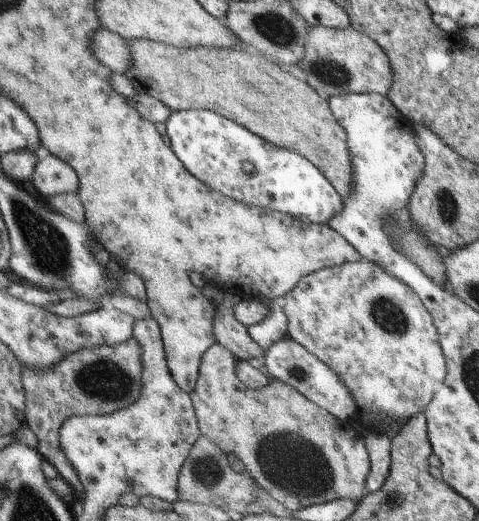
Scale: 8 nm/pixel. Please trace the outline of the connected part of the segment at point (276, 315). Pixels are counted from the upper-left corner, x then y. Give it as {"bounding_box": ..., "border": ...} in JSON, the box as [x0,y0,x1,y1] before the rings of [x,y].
{"bounding_box":[247,301,288,350],"border":[[[272,301],[272,308],[268,316],[259,323],[247,328],[247,333],[264,350],[268,350],[274,343],[288,335],[288,317],[279,301]]]}

